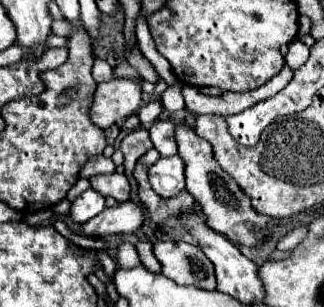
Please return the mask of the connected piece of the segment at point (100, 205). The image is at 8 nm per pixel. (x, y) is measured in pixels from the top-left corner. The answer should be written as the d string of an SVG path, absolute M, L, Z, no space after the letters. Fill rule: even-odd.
M88 189L80 197L74 199L70 207L70 217L74 223L86 223L94 215L98 215L104 207L106 207L106 199L98 191Z

